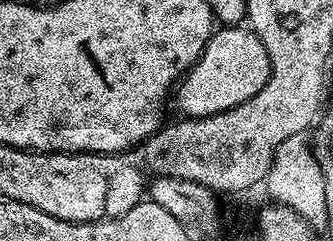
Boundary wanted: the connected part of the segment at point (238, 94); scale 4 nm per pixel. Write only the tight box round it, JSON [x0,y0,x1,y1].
[175,25,271,119]

